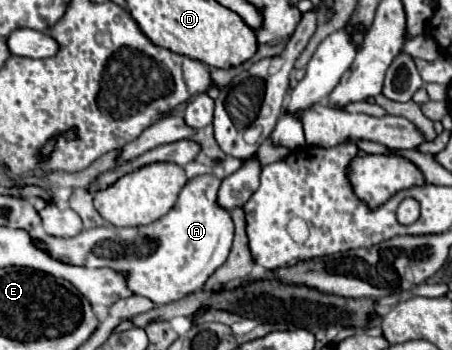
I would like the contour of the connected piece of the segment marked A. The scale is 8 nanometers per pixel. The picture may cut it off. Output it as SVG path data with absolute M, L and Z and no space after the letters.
M214 173L196 175L190 179L176 205L150 225L138 227L112 227L100 225L84 229L72 239L60 239L46 235L40 239L40 247L48 249L54 259L82 267L108 267L126 277L126 285L132 293L148 297L156 305L172 303L188 293L198 291L206 279L226 261L232 247L234 223L230 211L218 203L220 179Z

